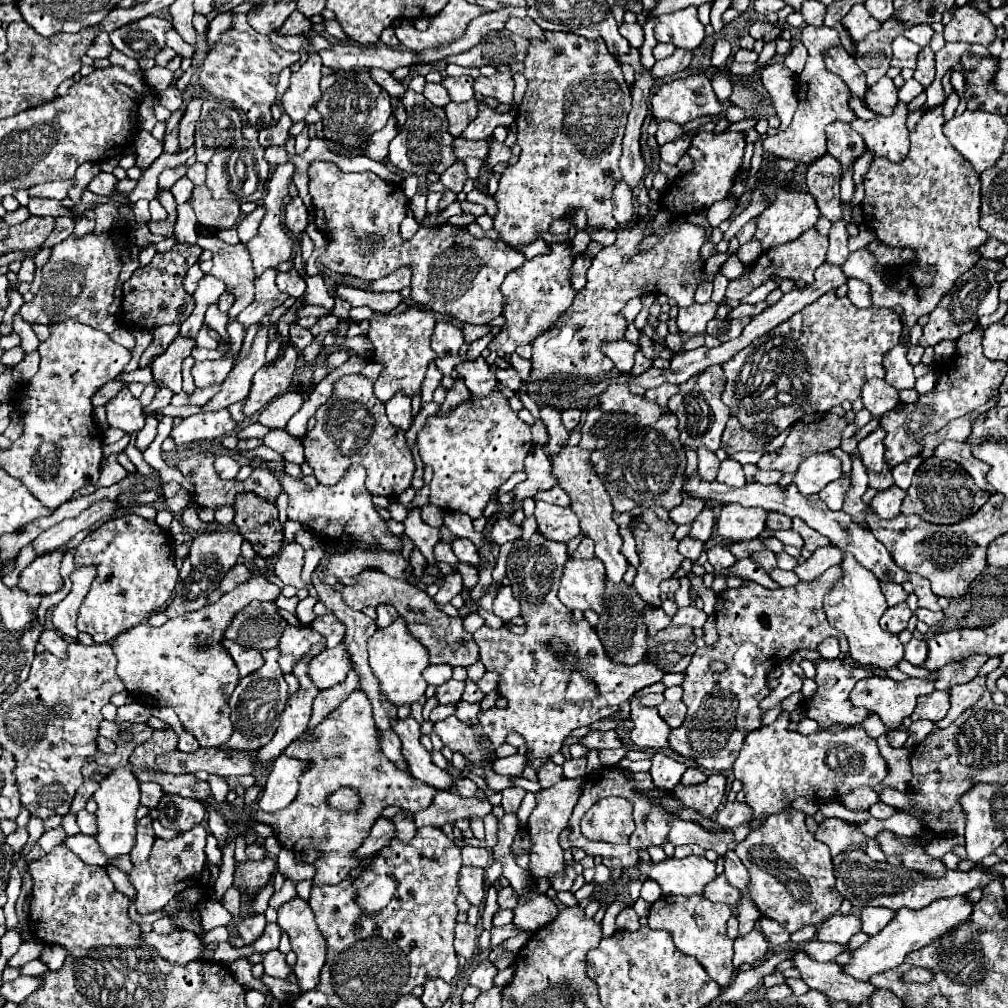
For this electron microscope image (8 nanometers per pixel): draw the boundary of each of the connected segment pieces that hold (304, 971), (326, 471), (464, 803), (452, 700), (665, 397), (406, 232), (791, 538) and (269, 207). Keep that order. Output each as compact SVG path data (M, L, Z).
M294 898L286 904L282 904L278 908L278 926L288 934L290 944L292 944L292 952L298 956L298 962L294 966L294 974L298 974L298 986L300 986L300 994L308 992L312 988L318 986L318 976L320 970L324 966L324 956L326 956L326 940L322 938L322 934L316 928L314 922L314 914L308 906L306 900L302 898Z
M350 374L336 380L332 396L316 410L316 426L306 432L302 444L306 450L306 462L314 468L319 484L337 484L348 466L356 462L366 468L366 486L374 496L396 498L410 486L416 466L404 432L388 422L384 404L374 396L372 386L374 382L362 374Z
M442 790L436 794L430 808L414 814L414 824L416 828L422 828L422 826L442 828L446 822L454 824L460 818L483 818L493 808L487 799L487 797L483 800L462 798L458 794Z
M448 680L446 684L436 688L436 698L440 704L456 704L456 702L460 702L462 690L464 690L464 682Z
M662 384L660 388L652 388L652 390L646 390L646 400L654 400L656 404L662 404L662 408L666 408L666 402L678 394L678 386L676 384Z
M406 216L406 218L402 220L402 224L400 224L400 236L404 236L404 240L410 240L410 238L416 234L418 228L420 228L418 222L416 222L412 216Z
M765 528L763 532L763 536L775 537L779 541L781 541L784 545L793 546L797 549L801 549L803 547L803 541L797 541L797 535L790 529L787 530L777 530L770 531L768 528Z
M292 162L280 164L280 166L274 170L274 174L272 174L272 178L270 178L268 194L266 194L266 198L264 198L266 216L264 216L260 228L258 228L258 234L246 244L246 248L248 248L248 252L250 252L250 258L252 258L252 262L254 262L254 272L256 272L256 276L260 276L268 266L276 266L276 264L288 260L290 254L292 254L292 248L294 248L294 244L296 244L296 240L290 238L290 234L286 232L286 228L284 228L284 224L282 224L282 206L284 206L282 200L284 200L284 196L288 194L288 186L290 186L290 182L292 182L292 176L294 176L294 164L292 164Z

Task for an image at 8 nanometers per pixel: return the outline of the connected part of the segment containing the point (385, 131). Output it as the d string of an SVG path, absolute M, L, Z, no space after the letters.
M390 118L388 124L380 132L374 132L374 136L370 136L370 142L362 148L364 154L372 160L384 160L388 156L388 144L396 134L398 134L396 132L396 118Z

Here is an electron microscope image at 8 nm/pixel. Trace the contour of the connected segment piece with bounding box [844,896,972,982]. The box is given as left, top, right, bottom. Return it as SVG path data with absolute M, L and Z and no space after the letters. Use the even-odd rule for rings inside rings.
M964 896L942 898L942 900L936 900L936 902L932 902L930 906L922 908L922 910L900 908L896 912L896 916L878 934L870 936L858 950L852 952L850 962L844 966L846 974L852 976L852 978L856 978L856 980L868 982L870 976L900 966L904 962L904 958L906 958L908 952L920 950L922 946L926 946L932 940L940 938L942 934L950 932L956 924L968 920L970 914L972 914L972 904Z

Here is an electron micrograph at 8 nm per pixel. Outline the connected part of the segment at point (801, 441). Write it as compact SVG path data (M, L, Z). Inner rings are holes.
M812 412L802 416L802 420L798 420L792 428L790 434L784 442L782 448L774 450L774 452L766 452L760 460L758 460L758 470L780 470L780 472L796 472L796 468L800 466L800 462L816 452L830 452L834 448L840 446L840 432L848 426L848 420L844 416L836 416L832 412L828 412L824 416L824 412Z

